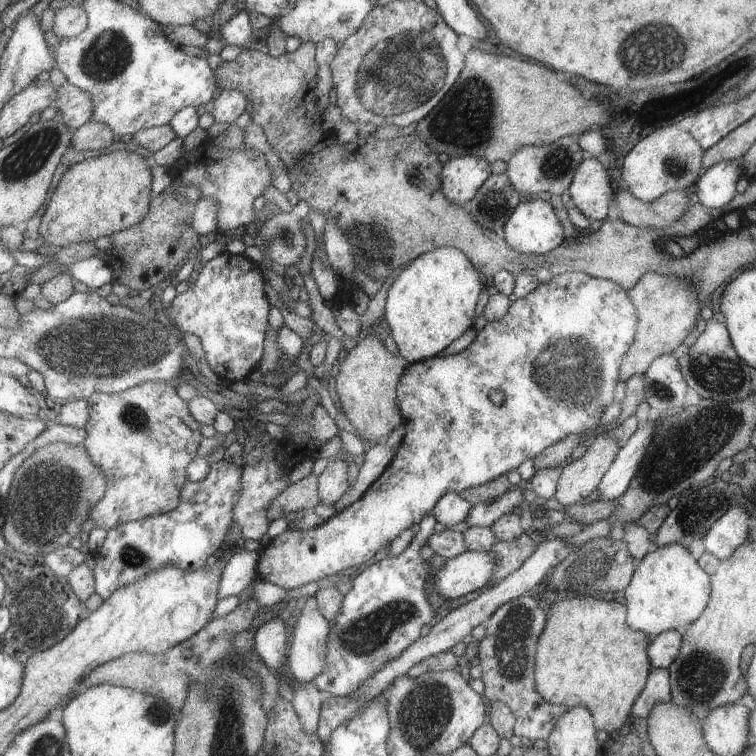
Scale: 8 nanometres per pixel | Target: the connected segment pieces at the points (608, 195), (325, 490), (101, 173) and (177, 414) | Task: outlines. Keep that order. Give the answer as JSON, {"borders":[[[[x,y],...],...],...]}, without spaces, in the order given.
{"borders":[[[[585,160],[569,188],[569,198],[575,208],[587,220],[599,224],[607,220],[611,202],[615,202],[615,182],[607,170],[599,160]]],[[[335,458],[321,474],[321,502],[325,506],[337,506],[347,490],[349,490],[349,462]]],[[[115,150],[99,158],[89,158],[75,164],[51,196],[47,214],[41,222],[41,238],[53,248],[69,244],[95,242],[103,236],[127,230],[143,222],[151,212],[153,202],[153,168],[147,158],[137,152]]],[[[149,382],[123,394],[95,394],[87,404],[89,424],[85,428],[87,438],[83,446],[91,454],[91,462],[95,462],[107,478],[107,496],[91,508],[89,516],[95,528],[111,532],[129,522],[141,522],[149,516],[161,516],[177,510],[183,504],[183,488],[187,488],[189,482],[187,466],[199,458],[199,448],[207,436],[203,432],[205,426],[193,418],[189,402],[177,394],[175,382]]]]}

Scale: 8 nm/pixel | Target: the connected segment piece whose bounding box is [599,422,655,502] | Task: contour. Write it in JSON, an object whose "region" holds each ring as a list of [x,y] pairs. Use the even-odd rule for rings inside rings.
{"region":[[[647,422],[641,426],[641,430],[637,430],[631,436],[629,442],[623,444],[623,450],[619,452],[615,464],[611,466],[611,472],[603,476],[603,484],[599,486],[603,500],[615,502],[627,494],[635,476],[639,476],[639,466],[647,456],[647,448],[651,448],[653,432],[655,432],[655,426]]]}

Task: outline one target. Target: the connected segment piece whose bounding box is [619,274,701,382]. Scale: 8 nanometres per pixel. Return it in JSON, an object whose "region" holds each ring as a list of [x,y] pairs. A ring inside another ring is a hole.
{"region":[[[647,274],[631,292],[631,302],[635,310],[639,312],[639,324],[635,330],[635,340],[631,348],[627,350],[627,356],[623,356],[623,364],[619,368],[619,382],[627,382],[633,376],[645,376],[645,372],[655,364],[661,356],[671,356],[681,344],[683,338],[697,330],[699,320],[699,300],[695,292],[679,278],[673,276],[661,276],[661,274]]]}

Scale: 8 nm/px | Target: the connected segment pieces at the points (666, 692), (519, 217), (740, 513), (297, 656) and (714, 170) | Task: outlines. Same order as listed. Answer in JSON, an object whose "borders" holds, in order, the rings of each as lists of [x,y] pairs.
{"borders":[[[[653,670],[647,688],[637,696],[635,704],[631,706],[631,716],[645,718],[651,712],[651,706],[659,700],[673,700],[671,694],[671,670]]],[[[527,198],[523,200],[511,218],[505,224],[505,240],[507,244],[519,252],[519,254],[531,254],[531,256],[545,256],[559,246],[563,246],[565,236],[563,236],[563,226],[559,222],[559,216],[555,214],[555,208],[547,198]]],[[[729,508],[707,530],[707,536],[703,538],[705,552],[719,560],[729,558],[733,550],[737,550],[745,540],[749,540],[747,520],[749,518],[747,518],[745,510]]],[[[315,598],[303,602],[303,610],[297,616],[297,624],[291,634],[289,676],[313,682],[327,668],[327,638],[331,636],[331,620],[323,614],[323,608]]],[[[719,162],[709,170],[701,172],[699,180],[695,180],[695,186],[691,190],[703,208],[719,210],[727,208],[727,204],[735,200],[735,182],[739,180],[735,164],[737,162]]]]}

